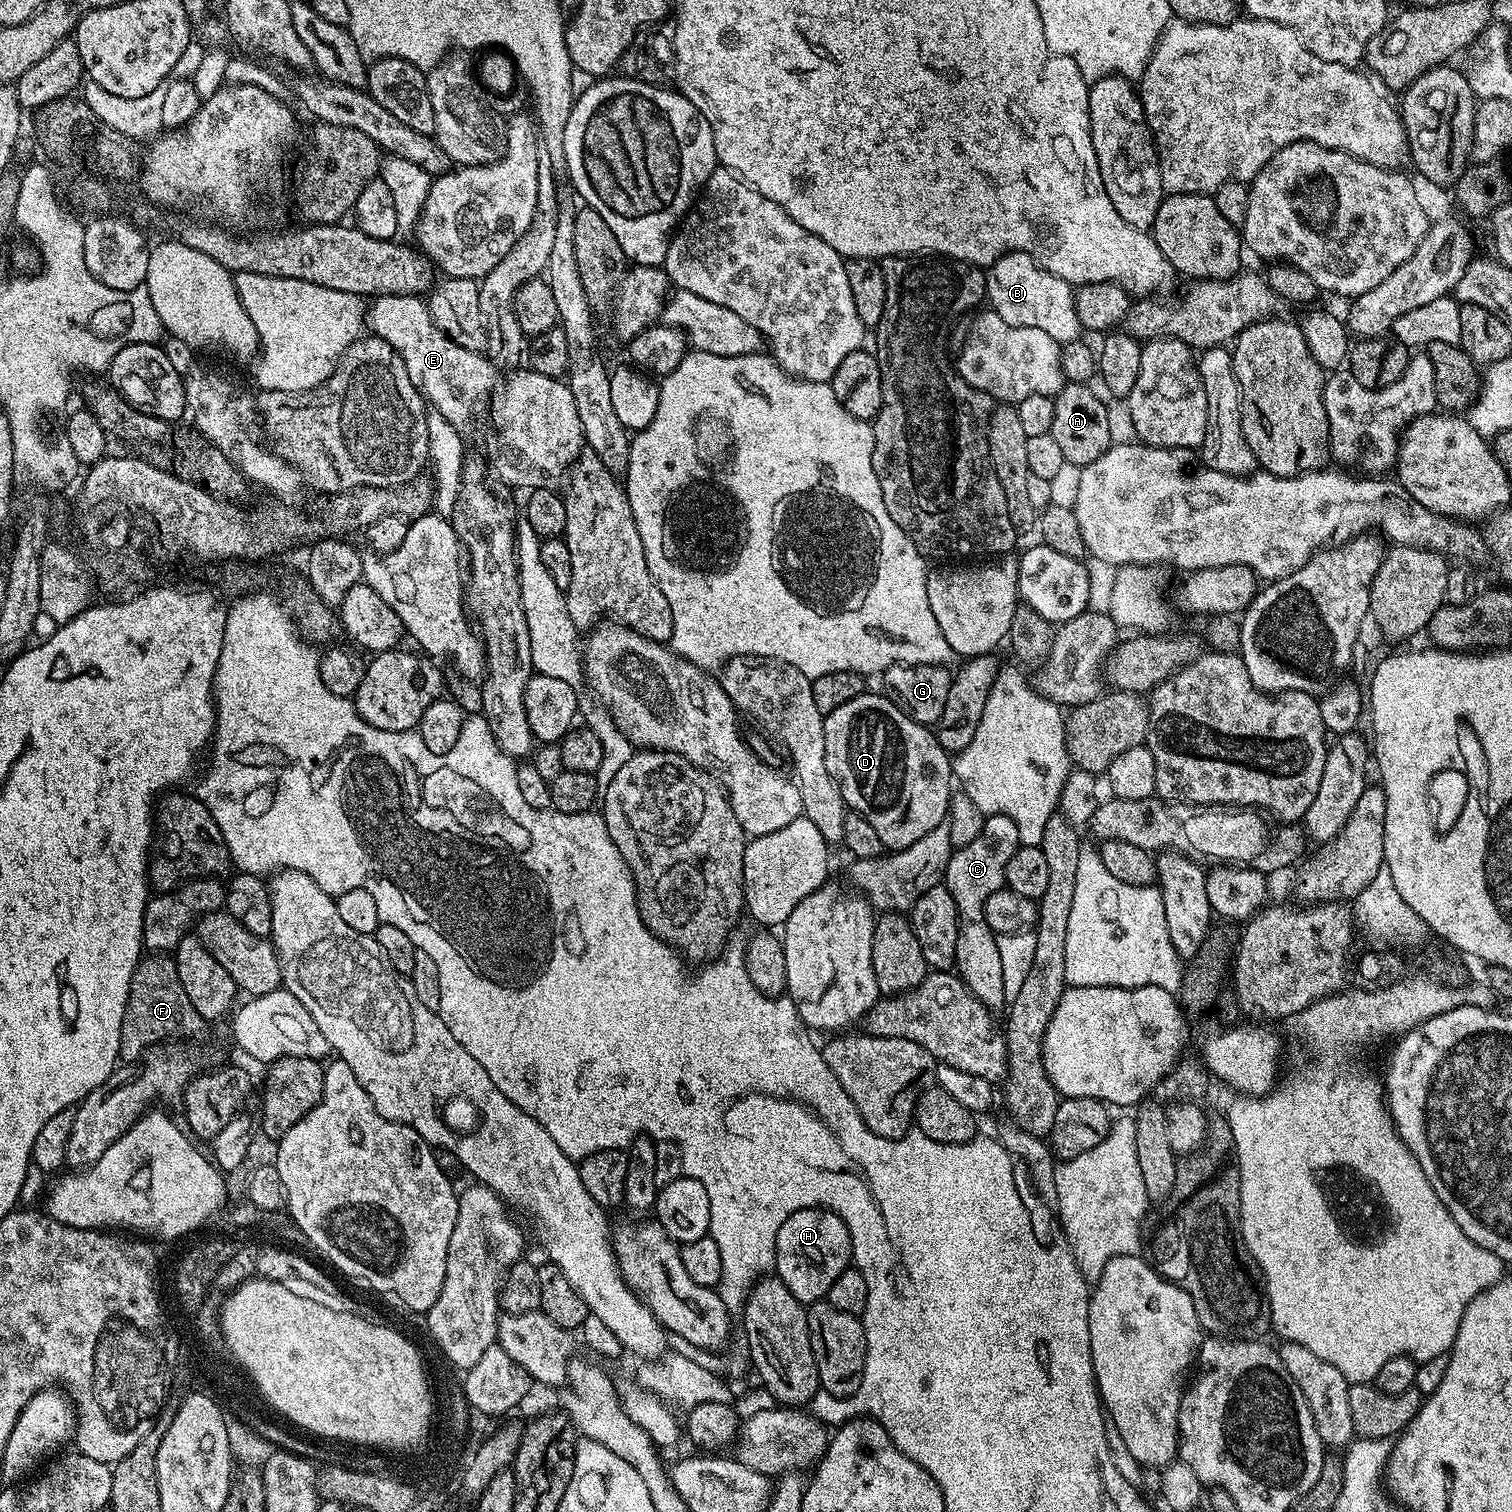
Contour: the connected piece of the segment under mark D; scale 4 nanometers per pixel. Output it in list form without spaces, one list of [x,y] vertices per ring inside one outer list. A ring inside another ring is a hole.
[[[865,694],[859,696],[850,702],[846,702],[842,706],[838,706],[838,710],[834,710],[825,715],[825,764],[829,775],[836,781],[836,786],[840,790],[840,797],[844,800],[844,803],[847,804],[847,807],[851,809],[855,815],[866,818],[866,822],[870,822],[870,826],[874,826],[874,830],[878,830],[878,838],[882,838],[885,849],[899,850],[908,848],[912,843],[918,842],[924,834],[929,834],[936,826],[946,820],[948,801],[951,800],[954,791],[953,761],[950,759],[949,753],[945,752],[942,745],[936,741],[936,733],[931,727],[914,722],[894,701],[889,700],[887,695],[879,695],[880,696],[871,696],[871,694]]]

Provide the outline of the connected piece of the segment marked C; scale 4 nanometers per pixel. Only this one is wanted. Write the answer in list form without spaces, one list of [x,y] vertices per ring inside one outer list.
[[[989,815],[985,819],[978,838],[974,838],[974,842],[953,851],[942,879],[944,887],[950,890],[954,902],[960,908],[960,933],[958,934],[955,962],[958,975],[965,986],[987,1008],[993,1010],[999,1010],[1000,1007],[1003,1009],[1006,997],[1002,990],[1002,962],[998,959],[997,933],[992,932],[990,926],[985,922],[984,907],[986,898],[990,898],[990,894],[1005,887],[1006,862],[1010,862],[1010,858],[1022,844],[1018,836],[1019,826],[1011,815]]]

